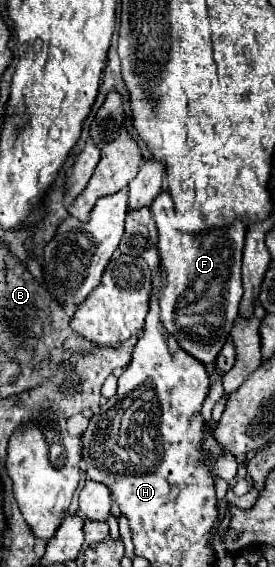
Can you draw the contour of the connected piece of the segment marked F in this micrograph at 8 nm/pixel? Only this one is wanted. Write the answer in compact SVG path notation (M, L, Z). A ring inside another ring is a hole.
M160 193L152 203L152 213L158 225L158 255L160 271L166 275L166 287L160 289L160 321L166 331L176 337L178 345L210 369L230 337L230 329L238 317L238 305L242 299L242 247L244 247L244 223L236 221L226 231L214 231L208 235L190 235L168 227L162 207L172 205L168 193Z

